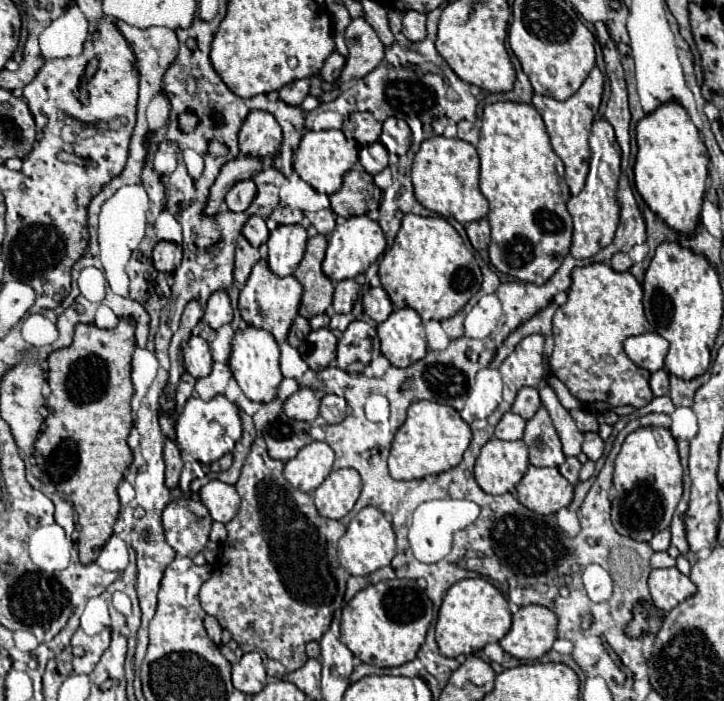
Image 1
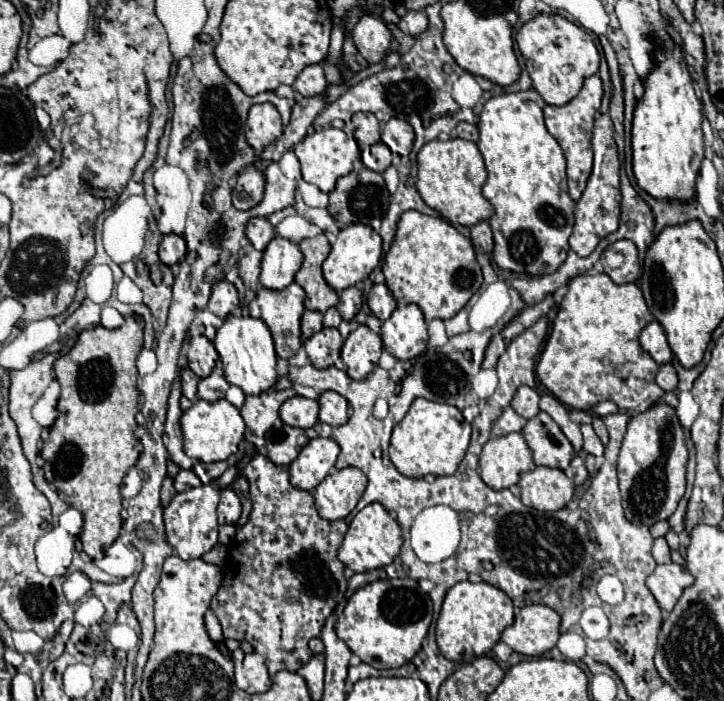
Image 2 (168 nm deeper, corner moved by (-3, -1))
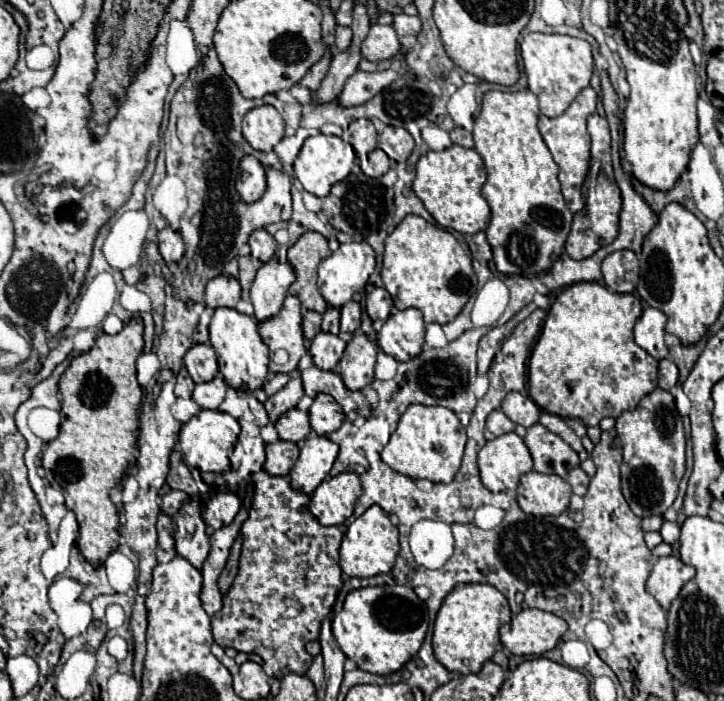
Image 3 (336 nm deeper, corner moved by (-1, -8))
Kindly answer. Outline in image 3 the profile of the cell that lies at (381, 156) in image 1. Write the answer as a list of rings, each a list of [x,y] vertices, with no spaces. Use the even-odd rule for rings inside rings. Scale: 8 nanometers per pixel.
[[[374,149],[368,153],[366,161],[360,163],[360,167],[368,177],[382,177],[389,170],[390,159],[382,149]]]

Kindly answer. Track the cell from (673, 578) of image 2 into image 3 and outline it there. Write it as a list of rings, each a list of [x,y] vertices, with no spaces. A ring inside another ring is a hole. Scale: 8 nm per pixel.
[[[676,555],[660,557],[646,583],[646,591],[664,607],[668,609],[670,603],[678,597],[680,589],[694,577],[694,567],[680,561]]]

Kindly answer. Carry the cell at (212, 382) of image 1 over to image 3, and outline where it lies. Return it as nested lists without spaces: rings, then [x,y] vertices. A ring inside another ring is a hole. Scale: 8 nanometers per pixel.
[[[214,377],[208,383],[200,383],[194,387],[192,399],[196,401],[196,405],[200,409],[218,409],[220,403],[224,401],[224,393],[226,393],[226,381],[222,377]]]

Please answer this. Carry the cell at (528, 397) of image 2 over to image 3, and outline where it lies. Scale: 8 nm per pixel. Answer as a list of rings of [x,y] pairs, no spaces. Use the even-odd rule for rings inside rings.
[[[508,393],[500,409],[508,415],[510,421],[514,421],[524,429],[536,425],[540,417],[540,407],[534,403],[534,399],[530,399],[524,393]]]

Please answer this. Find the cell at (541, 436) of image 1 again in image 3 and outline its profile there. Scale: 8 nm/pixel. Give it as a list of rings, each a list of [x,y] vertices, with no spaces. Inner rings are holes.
[[[540,423],[526,429],[524,441],[534,459],[534,471],[538,473],[554,473],[566,479],[568,471],[580,465],[578,453]]]

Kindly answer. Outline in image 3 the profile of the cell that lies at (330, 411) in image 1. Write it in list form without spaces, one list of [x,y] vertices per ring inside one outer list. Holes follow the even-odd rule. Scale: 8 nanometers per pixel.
[[[320,393],[318,397],[314,397],[314,403],[310,405],[308,415],[310,415],[310,425],[318,435],[328,435],[336,431],[344,421],[342,407],[334,401],[334,397],[326,393]]]

